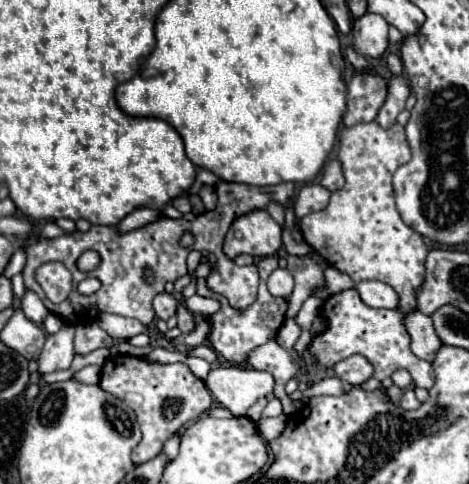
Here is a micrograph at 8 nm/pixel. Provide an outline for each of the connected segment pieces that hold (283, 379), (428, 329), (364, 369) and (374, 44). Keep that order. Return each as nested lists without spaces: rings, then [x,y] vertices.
[[[275,340],[267,342],[265,346],[259,346],[257,350],[253,350],[253,354],[249,354],[249,364],[255,370],[267,370],[269,374],[273,374],[275,378],[275,390],[273,394],[283,402],[283,410],[285,414],[293,414],[297,408],[293,406],[293,400],[285,394],[285,384],[297,376],[297,372],[301,370],[299,362],[295,362],[291,358],[291,354],[281,348]]]
[[[411,310],[403,314],[405,328],[411,336],[411,350],[417,358],[433,362],[437,350],[441,348],[441,340],[433,330],[433,322],[429,316],[421,314],[419,310]]]
[[[349,356],[345,360],[341,360],[339,364],[335,364],[335,374],[343,380],[347,380],[349,384],[363,384],[365,380],[369,380],[373,376],[373,366],[365,356]]]
[[[365,12],[361,18],[353,22],[353,38],[357,50],[363,56],[379,58],[387,50],[387,30],[389,24],[383,16]]]

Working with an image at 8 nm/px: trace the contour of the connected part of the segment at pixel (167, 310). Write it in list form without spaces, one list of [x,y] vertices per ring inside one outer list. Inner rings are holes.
[[[163,292],[163,294],[157,294],[157,296],[155,296],[155,300],[153,300],[153,308],[155,308],[157,318],[167,320],[167,318],[175,316],[175,312],[177,312],[177,300],[175,300],[171,294]]]

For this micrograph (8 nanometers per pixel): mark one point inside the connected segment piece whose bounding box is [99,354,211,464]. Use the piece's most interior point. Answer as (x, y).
(165, 397)

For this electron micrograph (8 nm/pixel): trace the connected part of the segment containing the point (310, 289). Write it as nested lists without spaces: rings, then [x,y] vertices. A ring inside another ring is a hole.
[[[287,256],[287,270],[295,278],[295,290],[289,296],[289,310],[287,310],[287,316],[293,318],[299,312],[301,304],[309,296],[313,296],[317,288],[325,286],[325,278],[321,264],[311,256]]]

